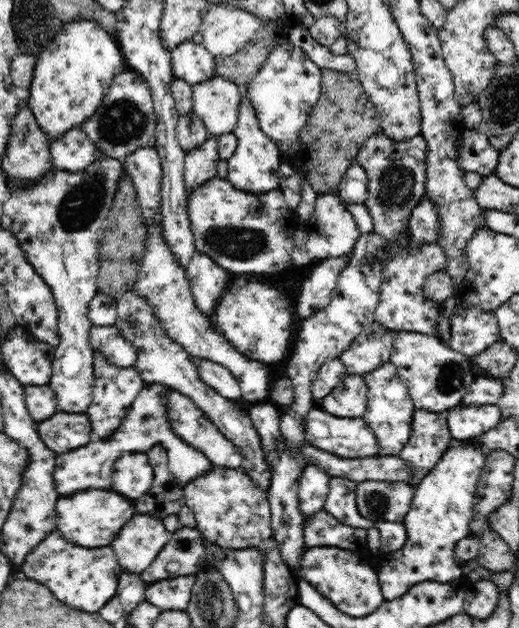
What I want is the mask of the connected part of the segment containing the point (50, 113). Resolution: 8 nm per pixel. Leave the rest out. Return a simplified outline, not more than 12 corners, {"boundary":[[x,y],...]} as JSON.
{"boundary":[[66,22],[28,105],[50,141],[81,128],[130,67],[116,36]]}

